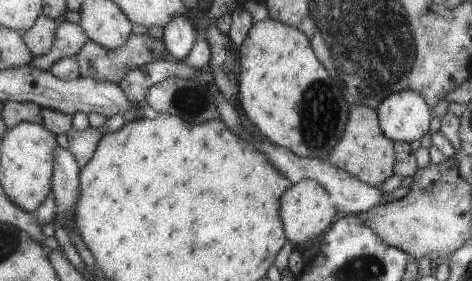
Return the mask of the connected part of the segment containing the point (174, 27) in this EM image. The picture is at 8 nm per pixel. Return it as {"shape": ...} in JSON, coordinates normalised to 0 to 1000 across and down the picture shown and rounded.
{"shape":[[[371,57],[343,103],[341,142],[350,153],[352,181],[371,210],[386,217],[419,135],[413,96],[392,57]]]}

